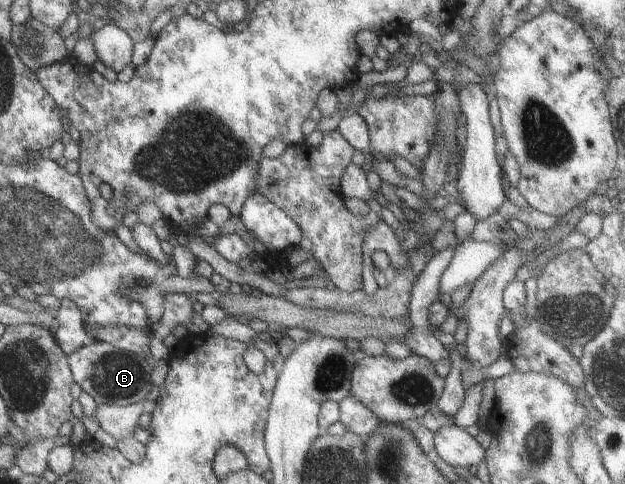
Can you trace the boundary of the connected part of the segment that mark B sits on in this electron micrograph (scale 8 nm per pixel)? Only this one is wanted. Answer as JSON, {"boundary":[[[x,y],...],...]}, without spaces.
{"boundary":[[[92,340],[67,354],[67,364],[73,383],[80,386],[96,405],[124,406],[143,401],[152,383],[152,364],[148,358]]]}

